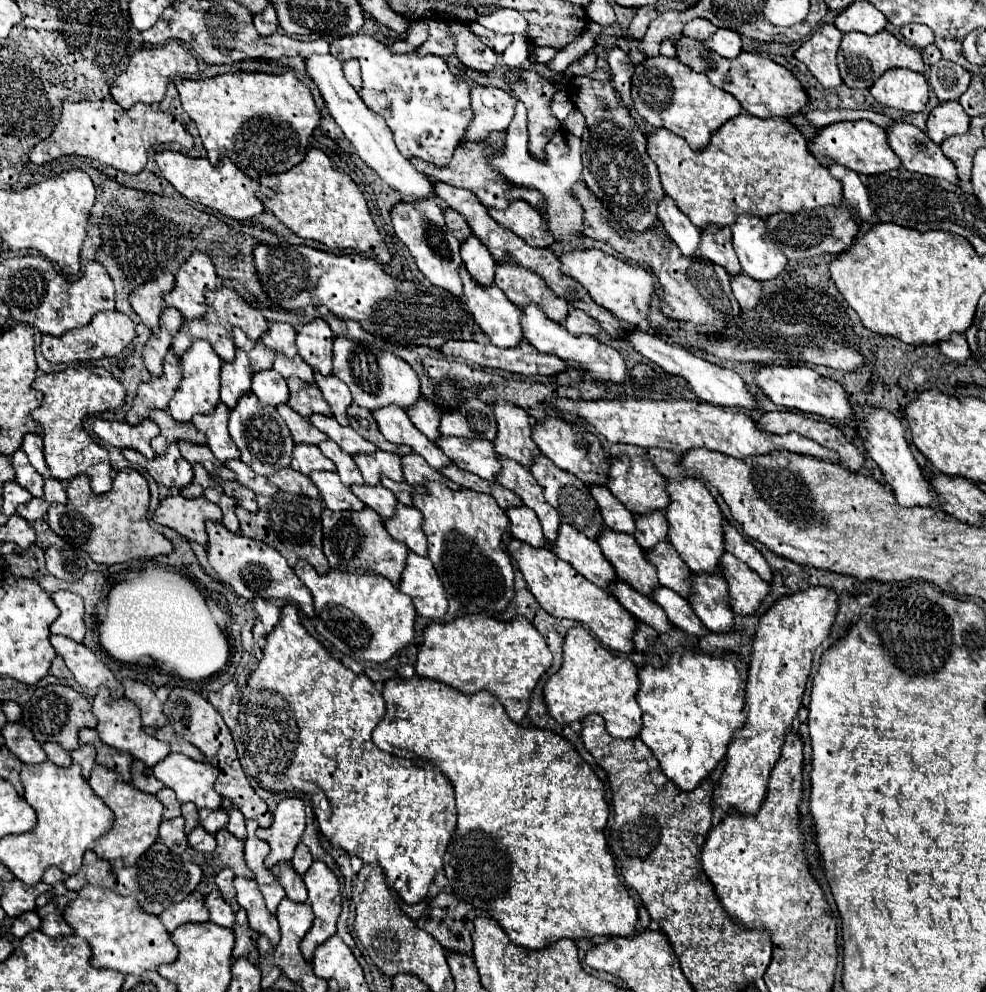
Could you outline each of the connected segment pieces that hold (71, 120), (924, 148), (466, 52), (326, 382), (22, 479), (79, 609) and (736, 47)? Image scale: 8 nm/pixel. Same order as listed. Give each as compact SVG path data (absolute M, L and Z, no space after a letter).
M112 100L64 102L62 116L54 126L54 132L30 150L30 160L34 164L46 164L60 156L76 154L96 158L128 174L138 174L146 166L148 150L156 144L166 142L178 142L184 150L190 150L194 146L194 138L176 116L154 110L148 104L134 104L130 110L122 110Z
M892 122L886 126L886 136L890 148L902 160L906 170L958 184L954 164L920 128L908 122Z
M454 22L450 24L450 32L456 38L456 56L464 66L478 72L490 72L496 66L498 54L482 44L466 24Z
M320 372L314 374L314 382L320 388L320 392L324 394L324 400L330 404L334 418L340 424L348 426L346 410L352 404L352 394L350 394L348 386L340 378L336 378L336 376L322 376Z
M16 450L12 454L12 466L16 470L16 480L20 486L24 486L32 496L42 496L42 488L44 488L44 478L30 466L30 462L26 462L26 454L22 454L22 450Z
M58 590L52 594L52 600L58 606L60 616L50 626L50 632L74 638L76 642L82 642L84 634L86 634L82 598L70 590Z
M716 30L708 40L702 42L702 46L722 58L736 58L742 52L740 34L734 34L730 30Z

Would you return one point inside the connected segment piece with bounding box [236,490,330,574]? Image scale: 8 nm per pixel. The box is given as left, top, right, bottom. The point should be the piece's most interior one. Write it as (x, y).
(290, 523)

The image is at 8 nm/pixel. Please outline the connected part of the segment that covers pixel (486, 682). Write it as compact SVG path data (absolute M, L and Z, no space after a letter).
M464 614L452 622L432 622L426 626L416 674L446 682L466 694L490 690L502 702L508 716L514 722L522 722L532 690L550 664L552 652L540 632L524 616L502 622L486 614Z

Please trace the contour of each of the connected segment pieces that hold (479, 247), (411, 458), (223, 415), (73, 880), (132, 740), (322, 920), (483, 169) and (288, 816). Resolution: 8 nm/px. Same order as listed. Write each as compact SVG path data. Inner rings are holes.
M470 234L462 244L460 244L460 254L464 260L464 266L468 268L470 276L482 284L482 286L490 286L492 278L494 278L494 268L496 268L496 260L492 258L492 254L488 252L488 248L482 244L482 240L478 240L474 234Z
M410 452L410 454L402 456L402 474L404 474L404 480L408 484L424 484L426 480L438 480L438 482L446 484L452 490L460 488L458 484L454 484L448 478L444 478L438 470L428 466L428 462L416 452Z
M218 402L212 414L196 414L192 418L192 424L206 434L208 448L220 462L238 458L238 448L234 448L228 434L228 412L230 412L228 406Z
M86 850L84 864L82 864L80 872L74 874L74 876L68 876L64 884L66 884L68 890L80 890L86 884L98 884L98 886L114 888L116 886L116 876L112 872L110 862L100 860L92 850Z
M106 686L98 688L98 694L92 700L92 712L98 716L96 730L100 732L100 740L104 744L110 744L112 748L118 748L118 750L124 750L124 752L132 754L134 758L142 760L150 768L156 766L162 758L166 758L170 754L170 746L166 746L166 742L160 742L158 738L154 738L154 736L150 736L142 730L140 708L134 702L126 700L126 698L114 700Z
M320 860L312 862L308 872L304 874L304 884L308 888L308 900L314 908L314 924L304 936L300 950L306 960L312 960L314 948L322 944L326 938L336 934L336 920L342 910L340 884L334 872Z
M464 142L466 146L460 146L456 152L454 152L454 158L450 162L450 166L436 166L436 164L428 164L424 160L418 160L418 158L412 158L410 162L414 164L414 168L426 176L430 176L432 180L440 180L440 182L446 182L450 186L456 186L456 188L466 188L470 192L476 194L476 198L486 206L486 208L498 208L498 210L504 210L510 202L514 202L516 198L522 198L526 202L530 202L540 214L544 214L544 198L538 190L534 188L526 188L526 186L514 186L512 182L506 182L506 178L502 178L496 170L490 170L490 162L486 160L486 144L484 142Z
M284 798L274 810L274 822L270 828L258 828L258 838L270 844L270 854L266 856L266 868L278 862L292 860L294 848L304 832L304 802L300 798Z

